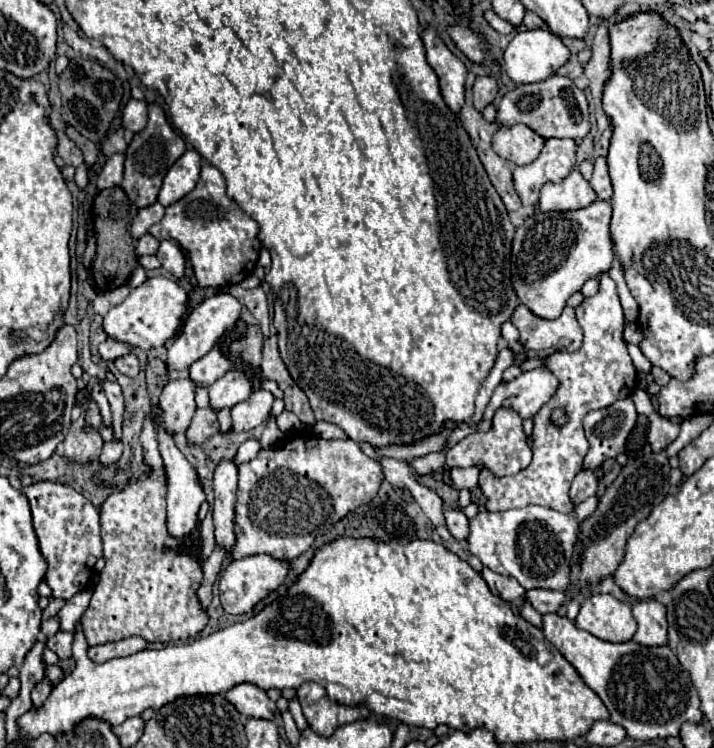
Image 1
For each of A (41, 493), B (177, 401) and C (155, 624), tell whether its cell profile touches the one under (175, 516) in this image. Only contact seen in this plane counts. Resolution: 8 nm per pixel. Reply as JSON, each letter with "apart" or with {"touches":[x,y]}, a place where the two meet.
{"A":"apart","B":{"touches":[163,424]},"C":{"touches":[166,483]}}

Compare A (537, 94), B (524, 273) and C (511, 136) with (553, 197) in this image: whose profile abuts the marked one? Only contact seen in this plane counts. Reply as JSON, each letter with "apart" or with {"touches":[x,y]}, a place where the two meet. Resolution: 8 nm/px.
{"A":"apart","B":{"touches":[566,210]},"C":"apart"}

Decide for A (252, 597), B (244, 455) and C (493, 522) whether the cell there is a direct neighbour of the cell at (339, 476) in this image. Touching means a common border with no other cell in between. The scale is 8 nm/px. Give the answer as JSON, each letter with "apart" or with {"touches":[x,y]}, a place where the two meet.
{"A":{"touches":[262,553]},"B":{"touches":[251,459]},"C":"apart"}

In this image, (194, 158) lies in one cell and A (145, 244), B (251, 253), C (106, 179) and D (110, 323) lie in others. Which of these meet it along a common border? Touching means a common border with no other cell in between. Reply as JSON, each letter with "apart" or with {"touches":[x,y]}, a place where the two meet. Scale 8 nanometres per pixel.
{"A":"apart","B":{"touches":[190,191]},"C":"apart","D":"apart"}

